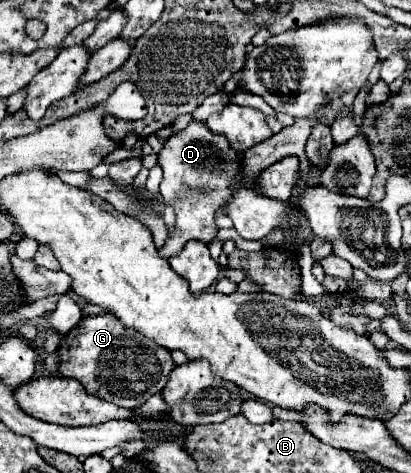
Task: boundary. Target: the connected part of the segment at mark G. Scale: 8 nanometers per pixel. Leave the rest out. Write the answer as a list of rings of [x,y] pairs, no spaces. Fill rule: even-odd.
[[[105,312],[97,316],[85,316],[59,344],[59,376],[75,378],[93,396],[107,400],[115,406],[135,410],[145,404],[153,394],[161,392],[171,368],[167,350],[139,332],[131,332],[119,324],[119,320]]]

